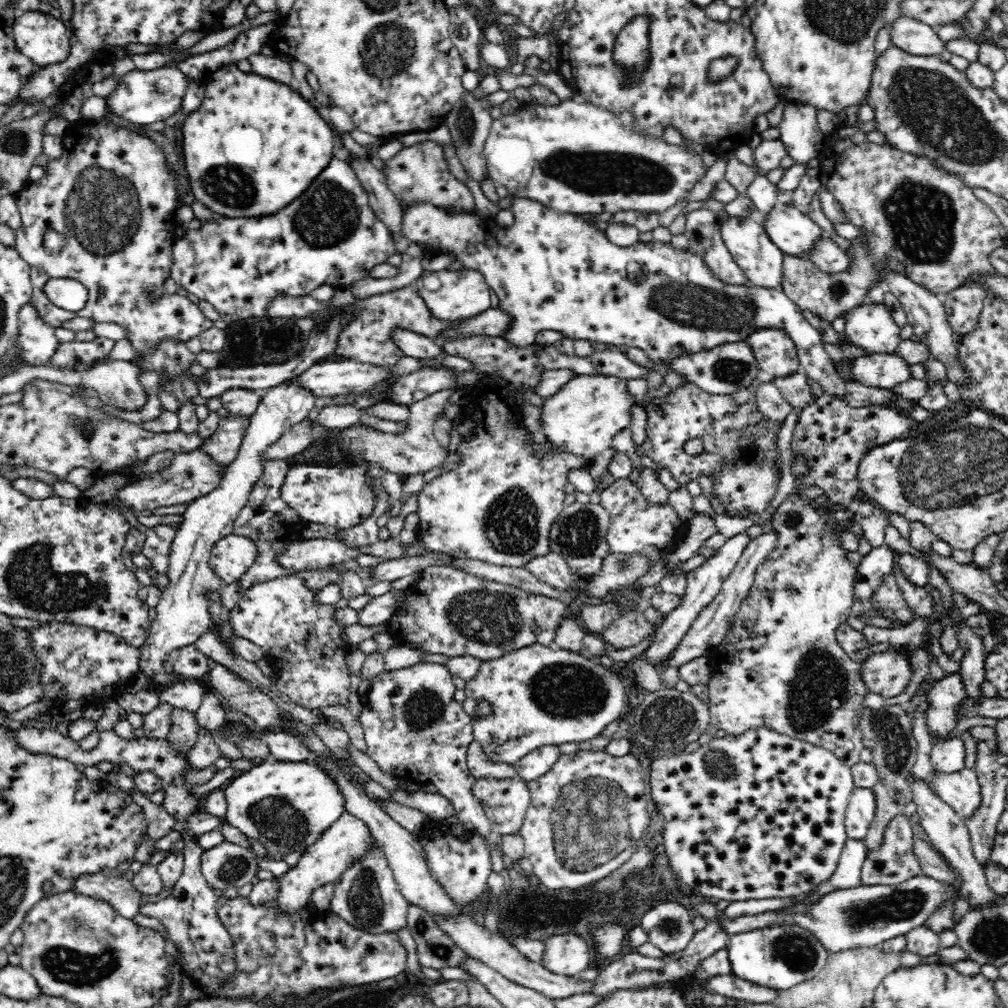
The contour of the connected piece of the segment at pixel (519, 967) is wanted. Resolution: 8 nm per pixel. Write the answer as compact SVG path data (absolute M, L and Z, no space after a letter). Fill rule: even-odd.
M469 912L450 917L449 919L444 919L444 917L436 917L434 919L439 924L439 927L444 930L460 948L463 948L467 952L467 956L477 958L490 968L497 970L502 976L508 978L508 980L520 986L536 990L537 993L539 992L556 1001L574 996L574 994L593 993L595 980L582 981L578 976L554 974L554 972L546 970L539 962L530 960L520 954L520 952L514 949L499 933L492 934L484 925L479 926L476 924Z

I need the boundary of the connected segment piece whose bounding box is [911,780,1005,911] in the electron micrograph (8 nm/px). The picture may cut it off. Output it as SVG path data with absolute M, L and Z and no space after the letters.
M916 780L911 784L913 801L916 803L919 822L930 838L933 847L945 857L945 861L955 870L960 880L960 898L968 901L968 908L972 911L987 909L1003 903L1004 895L990 888L988 879L985 877L983 866L976 860L970 842L970 831L964 823L964 818L957 814L949 804L936 797L930 791L930 785L924 780Z

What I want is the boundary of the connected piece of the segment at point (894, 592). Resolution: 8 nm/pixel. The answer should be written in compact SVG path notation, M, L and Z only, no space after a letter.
M893 574L887 575L882 580L882 584L876 590L876 594L872 596L871 602L876 610L880 608L884 612L884 617L896 618L905 625L913 621L913 612L909 610Z

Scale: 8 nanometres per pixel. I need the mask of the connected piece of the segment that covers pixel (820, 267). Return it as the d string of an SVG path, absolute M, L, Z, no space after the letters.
M826 235L815 244L809 259L820 273L836 274L851 271L848 256Z

